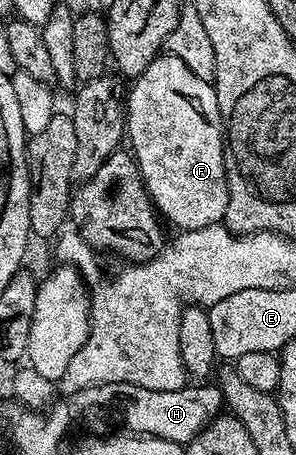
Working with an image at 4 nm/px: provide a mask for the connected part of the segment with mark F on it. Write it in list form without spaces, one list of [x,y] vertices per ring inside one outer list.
[[[163,52],[152,60],[152,64],[148,64],[148,68],[144,68],[144,72],[138,78],[133,79],[131,86],[134,87],[131,88],[130,94],[128,90],[128,97],[124,102],[126,107],[125,137],[128,139],[128,146],[133,153],[134,159],[138,162],[138,171],[144,180],[146,191],[150,193],[150,200],[155,211],[167,223],[170,221],[172,225],[178,226],[177,229],[179,231],[219,225],[225,219],[226,209],[228,208],[228,180],[226,179],[226,152],[224,149],[222,117],[220,116],[220,108],[218,107],[213,85],[204,80],[200,80],[200,76],[194,75],[192,68],[188,68],[188,64],[184,64],[184,60],[180,60],[176,56]]]

